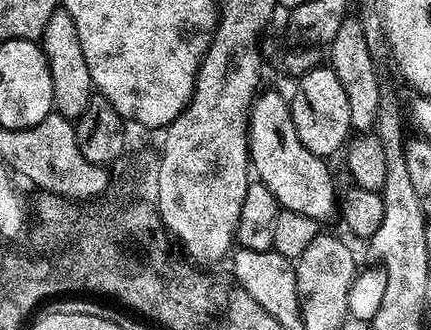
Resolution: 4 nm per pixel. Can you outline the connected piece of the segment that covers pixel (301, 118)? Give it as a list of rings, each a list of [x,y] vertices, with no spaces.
[[[322,64],[302,74],[296,83],[297,91],[291,94],[291,109],[295,132],[299,132],[299,140],[303,140],[303,148],[315,156],[328,159],[337,149],[350,141],[353,125],[351,112],[347,108],[347,92],[343,92],[343,84],[339,84],[339,76],[328,64]]]

